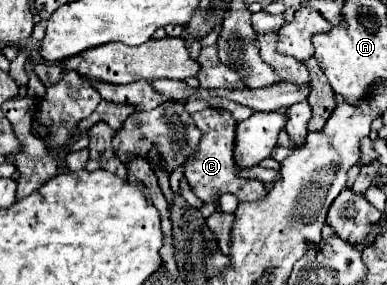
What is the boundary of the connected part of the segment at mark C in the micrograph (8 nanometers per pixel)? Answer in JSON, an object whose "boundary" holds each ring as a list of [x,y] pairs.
{"boundary":[[[208,108],[204,112],[192,114],[194,124],[200,128],[202,138],[196,152],[184,162],[184,176],[190,182],[194,194],[202,202],[212,202],[214,196],[220,194],[236,194],[240,202],[258,202],[268,194],[268,188],[262,180],[240,178],[240,168],[234,162],[234,136],[236,136],[236,120],[226,108]]]}

